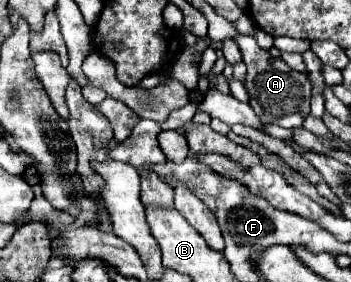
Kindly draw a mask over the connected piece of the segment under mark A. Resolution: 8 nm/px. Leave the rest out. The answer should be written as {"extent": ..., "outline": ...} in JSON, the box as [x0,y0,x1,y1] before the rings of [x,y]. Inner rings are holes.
{"extent":[235,35,311,127],"outline":[[[237,35],[235,41],[241,47],[243,61],[247,65],[247,81],[245,87],[249,91],[249,105],[261,117],[263,125],[281,125],[281,127],[301,127],[305,117],[309,115],[309,99],[311,99],[311,83],[305,73],[293,71],[281,57],[271,57],[269,51],[261,49],[257,41],[249,35]]]}

